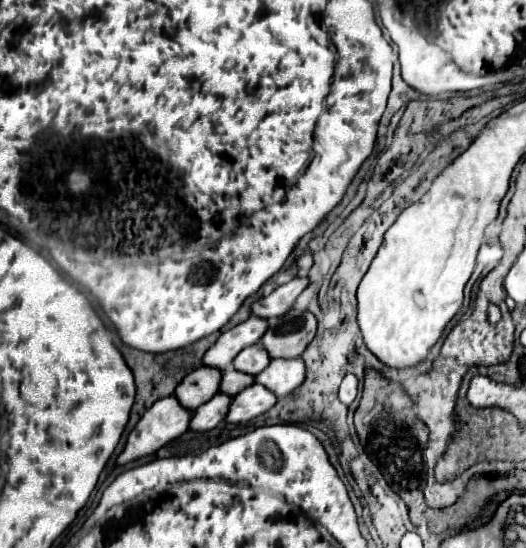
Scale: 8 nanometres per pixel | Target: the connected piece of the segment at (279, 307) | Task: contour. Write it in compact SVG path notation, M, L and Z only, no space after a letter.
M294 278L288 284L278 286L270 296L256 300L252 304L252 312L266 320L272 316L284 316L292 308L298 294L308 286L308 282L310 282L308 278Z

